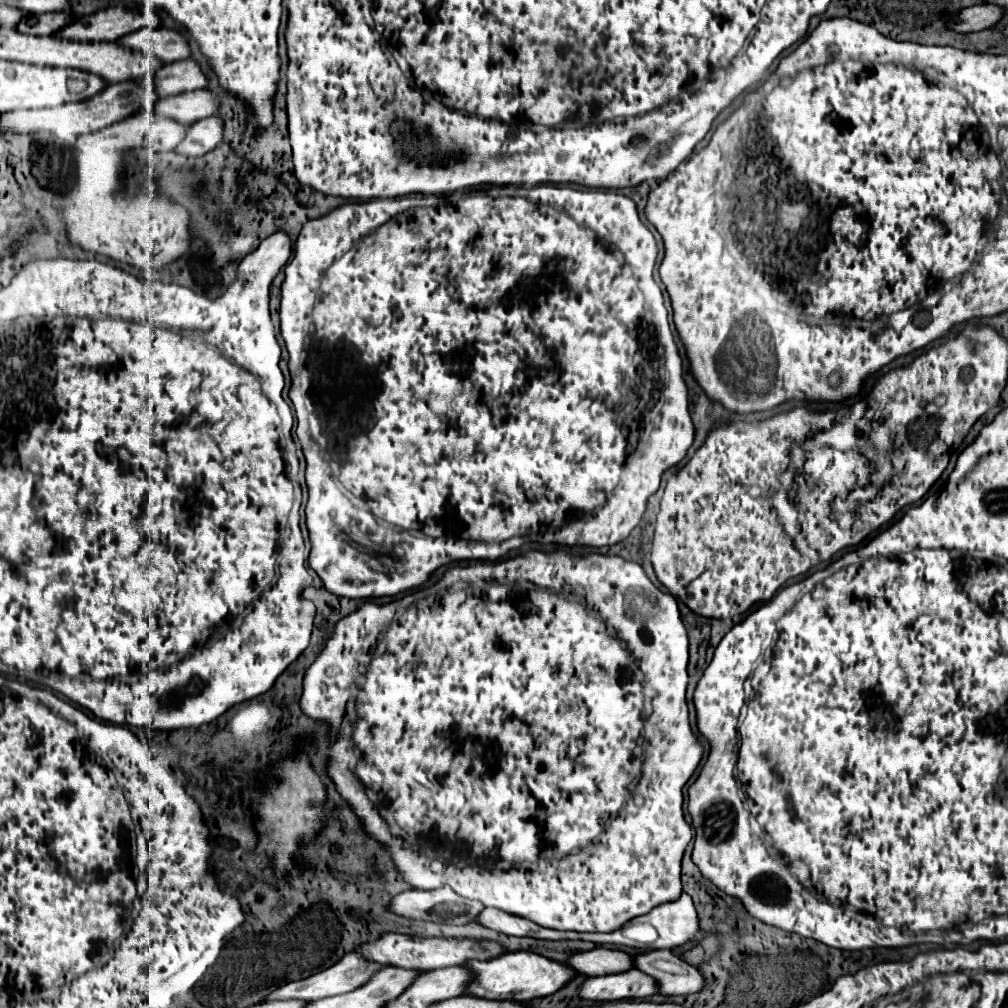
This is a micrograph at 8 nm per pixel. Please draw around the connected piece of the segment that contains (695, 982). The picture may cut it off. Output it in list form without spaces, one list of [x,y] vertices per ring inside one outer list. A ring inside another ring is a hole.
[[[652,950],[636,954],[632,958],[632,966],[654,978],[660,994],[666,996],[698,992],[704,986],[700,972],[688,962],[680,960],[670,950]]]

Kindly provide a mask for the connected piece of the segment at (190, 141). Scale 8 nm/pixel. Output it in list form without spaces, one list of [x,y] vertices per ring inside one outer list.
[[[218,116],[202,118],[188,126],[184,140],[174,148],[174,152],[186,158],[204,156],[206,152],[214,150],[220,140],[222,140],[222,120]]]

